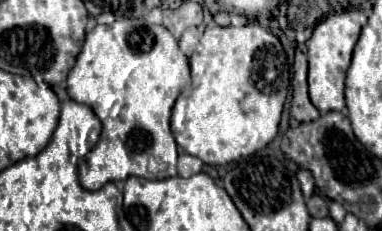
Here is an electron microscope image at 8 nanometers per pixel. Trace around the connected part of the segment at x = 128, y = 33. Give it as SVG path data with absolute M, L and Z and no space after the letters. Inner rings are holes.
M115 20L109 26L95 26L87 32L81 54L67 78L67 94L75 102L87 104L99 120L109 116L111 106L125 86L127 100L117 118L115 136L101 138L79 162L79 182L85 190L99 190L107 182L127 180L129 176L147 180L177 176L177 144L169 120L171 108L181 94L181 84L187 76L187 56L179 50L177 40L165 26L147 20Z

